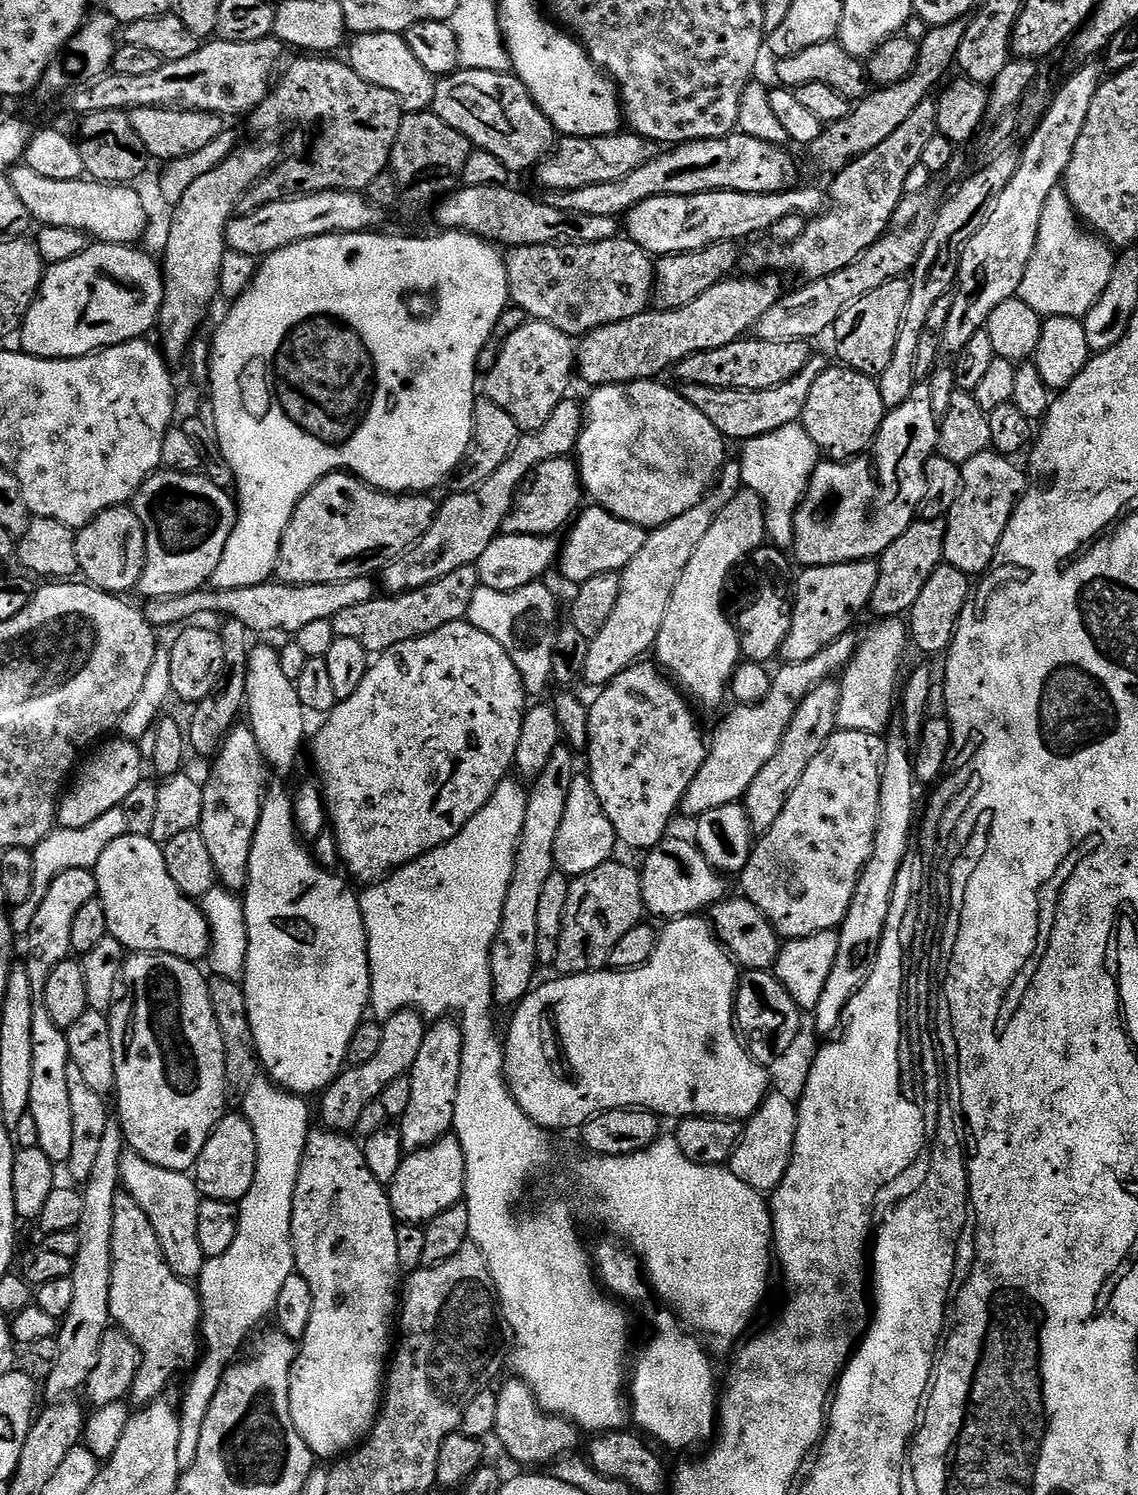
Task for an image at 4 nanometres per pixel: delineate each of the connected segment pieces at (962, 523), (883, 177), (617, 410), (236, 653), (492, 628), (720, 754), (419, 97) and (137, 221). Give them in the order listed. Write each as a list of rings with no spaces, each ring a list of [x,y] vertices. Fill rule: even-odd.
[[[989,450],[970,458],[970,462],[962,465],[960,470],[960,489],[954,506],[948,511],[944,529],[944,559],[943,563],[964,573],[969,578],[979,577],[987,573],[992,566],[992,559],[1000,545],[1002,534],[1010,522],[1013,510],[1020,501],[1026,487],[1026,476],[1023,471],[1015,468],[1013,461],[1007,456],[1001,456],[995,450]]]
[[[929,98],[922,102],[922,106],[918,106],[918,110],[914,110],[914,114],[910,114],[910,118],[906,118],[906,122],[902,122],[902,126],[898,126],[898,130],[894,130],[894,134],[890,134],[890,138],[886,138],[886,142],[882,142],[882,146],[870,150],[870,154],[852,160],[842,171],[831,177],[832,185],[826,188],[827,207],[820,215],[811,217],[805,223],[808,225],[805,226],[804,233],[793,244],[788,244],[785,248],[779,248],[776,244],[768,244],[765,248],[754,249],[752,252],[753,266],[768,268],[764,270],[772,274],[789,272],[792,276],[801,276],[801,281],[804,282],[821,280],[838,270],[849,268],[863,252],[870,250],[870,246],[877,244],[889,231],[900,201],[905,199],[906,178],[910,170],[914,170],[914,166],[920,164],[922,150],[926,150],[930,138],[936,135],[938,135],[936,100]]]
[[[636,380],[633,384],[601,384],[595,389],[596,392],[589,398],[588,404],[583,405],[584,424],[580,427],[580,437],[576,442],[574,449],[574,459],[577,468],[580,469],[580,483],[583,491],[592,495],[591,503],[597,508],[605,508],[612,516],[616,516],[619,520],[625,520],[631,524],[637,524],[639,528],[651,530],[653,528],[661,528],[663,524],[670,523],[674,518],[678,518],[678,514],[686,514],[686,510],[690,510],[704,496],[708,495],[711,487],[716,482],[717,476],[720,475],[721,468],[726,463],[724,457],[724,447],[726,441],[720,432],[714,426],[714,422],[710,422],[710,418],[706,418],[706,414],[702,414],[679,392],[675,392],[672,388],[660,384],[656,380]]]
[[[228,620],[222,628],[224,641],[224,671],[226,679],[223,681],[222,690],[211,692],[206,698],[202,698],[199,704],[191,709],[192,721],[186,724],[186,744],[200,756],[215,757],[224,740],[228,737],[230,729],[241,719],[242,709],[246,704],[246,697],[242,691],[242,685],[248,667],[248,654],[250,651],[250,633],[242,626],[242,622]]]
[[[544,582],[528,584],[513,592],[498,592],[483,586],[476,589],[470,598],[467,621],[482,634],[490,634],[502,650],[514,662],[524,683],[524,691],[529,697],[540,696],[550,688],[552,678],[552,650],[556,646],[556,604],[552,592]]]
[[[855,635],[840,636],[826,650],[814,654],[806,662],[784,664],[772,676],[770,694],[760,704],[733,707],[733,712],[716,728],[716,733],[710,736],[710,747],[707,749],[702,766],[690,782],[690,790],[680,803],[680,812],[695,818],[710,810],[718,810],[718,806],[735,804],[743,801],[750,782],[754,782],[758,770],[778,754],[778,746],[782,742],[782,734],[786,734],[786,726],[794,718],[798,706],[806,698],[806,694],[814,691],[819,684],[848,667],[855,656],[858,641]]]
[[[361,32],[351,37],[347,45],[346,62],[366,82],[378,86],[382,90],[390,90],[400,99],[400,107],[405,113],[427,112],[432,107],[437,77],[426,70],[426,66],[418,63],[403,35],[387,32]],[[352,40],[352,45],[351,44]]]
[[[26,166],[11,169],[10,179],[18,198],[22,198],[26,210],[30,210],[33,221],[40,226],[66,226],[70,230],[78,230],[93,241],[101,244],[135,245],[136,240],[144,236],[148,228],[148,212],[144,209],[144,200],[135,192],[135,187],[122,184],[101,184],[98,180],[81,178],[70,182],[54,182],[54,178],[42,178],[42,174],[34,174]]]

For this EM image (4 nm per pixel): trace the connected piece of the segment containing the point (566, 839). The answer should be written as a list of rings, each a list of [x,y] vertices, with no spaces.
[[[584,774],[573,775],[570,794],[566,794],[566,810],[562,813],[562,826],[558,826],[558,838],[554,838],[555,871],[569,878],[590,874],[590,870],[598,870],[598,866],[613,859],[612,851],[615,848],[618,848],[616,831],[594,794],[592,781]]]

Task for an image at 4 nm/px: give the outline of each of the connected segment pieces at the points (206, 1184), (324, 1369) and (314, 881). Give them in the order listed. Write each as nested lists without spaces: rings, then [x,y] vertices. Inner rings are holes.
[[[225,1114],[220,1117],[216,1129],[210,1134],[202,1154],[198,1154],[194,1179],[196,1189],[205,1200],[221,1200],[227,1204],[236,1204],[254,1186],[254,1174],[258,1166],[258,1142],[250,1122],[242,1114]]]
[[[312,1130],[308,1133],[292,1207],[295,1271],[306,1282],[308,1296],[312,1299],[312,1309],[310,1326],[306,1326],[306,1334],[298,1344],[300,1353],[297,1354],[296,1361],[291,1361],[288,1370],[288,1409],[292,1425],[296,1427],[302,1442],[312,1451],[313,1457],[320,1459],[321,1456],[327,1462],[332,1462],[351,1453],[376,1423],[382,1403],[386,1357],[394,1336],[398,1285],[401,1283],[402,1273],[396,1237],[398,1221],[388,1201],[385,1185],[379,1184],[374,1174],[370,1174],[364,1164],[361,1145],[351,1135],[319,1131]]]
[[[272,788],[267,789],[266,795],[263,797],[260,805],[260,821],[258,826],[254,830],[254,838],[252,839],[252,845],[250,846],[250,860],[248,862],[248,883],[244,885],[242,889],[242,899],[244,902],[244,917],[246,918],[246,934],[248,935],[248,949],[246,950],[246,966],[244,967],[244,978],[242,981],[242,987],[244,990],[244,997],[246,998],[246,1010],[248,1011],[248,1018],[250,1020],[250,1030],[254,1036],[254,1046],[256,1047],[256,1057],[260,1060],[260,1066],[263,1075],[267,1079],[271,1080],[273,1084],[278,1088],[283,1088],[286,1092],[291,1092],[301,1098],[308,1098],[311,1092],[315,1094],[323,1093],[324,1089],[328,1085],[335,1082],[337,1076],[344,1071],[346,1067],[346,1061],[348,1058],[348,1047],[350,1046],[350,1038],[354,1038],[354,1034],[358,1030],[358,1026],[365,1023],[366,1013],[370,1008],[370,1001],[372,999],[372,979],[370,978],[370,962],[368,961],[368,935],[364,929],[364,919],[360,913],[360,901],[357,893],[351,892],[342,881],[336,877],[331,871],[325,870],[316,863],[311,851],[298,839],[296,834],[296,827],[294,826],[294,814],[292,813],[292,796],[290,792],[287,792],[284,788]]]

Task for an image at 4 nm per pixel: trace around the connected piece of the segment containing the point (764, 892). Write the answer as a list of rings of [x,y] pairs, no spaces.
[[[843,730],[833,731],[832,737],[826,742],[826,746],[822,746],[822,750],[818,750],[814,762],[810,762],[810,766],[806,766],[806,774],[802,774],[802,782],[798,782],[798,786],[794,786],[794,794],[790,794],[786,806],[782,806],[782,814],[778,814],[778,818],[774,821],[774,826],[770,826],[770,830],[766,835],[759,837],[755,841],[750,858],[746,862],[743,872],[739,873],[740,888],[744,891],[741,892],[743,899],[749,900],[768,920],[777,936],[785,941],[806,938],[819,932],[831,932],[839,929],[840,923],[846,918],[846,910],[850,910],[850,902],[854,898],[854,890],[858,886],[858,878],[862,874],[864,863],[870,858],[872,847],[874,846],[874,834],[876,833],[876,823],[878,822],[881,748],[881,737],[871,732],[859,732],[858,730],[850,730],[849,732]]]

